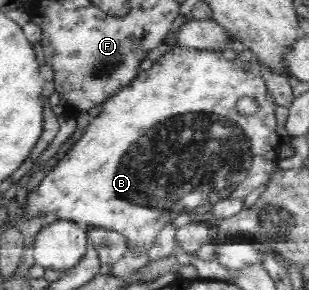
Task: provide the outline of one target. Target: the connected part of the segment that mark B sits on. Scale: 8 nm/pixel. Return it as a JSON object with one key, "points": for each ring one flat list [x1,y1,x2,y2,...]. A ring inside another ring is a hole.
{"points":[[185,46,169,48,155,62,149,63,148,69,143,68,138,77,134,78,134,81,131,81,124,86,124,89,120,89,118,93,103,103,100,114,90,121,82,136,65,153,63,159,59,159,56,166,48,172,48,175,31,189,23,207,22,220,32,219,36,215,47,215,49,222,67,219,76,223,86,223,87,226,93,225,94,227,113,229,124,235,129,249,148,251,156,241,158,231,170,224,170,221,173,221,177,214,189,213,190,211,195,211,198,214,206,213,220,200,226,198,244,199,249,194,257,194,264,188,270,181,272,174,278,170,278,149,282,141,278,131,276,131,275,110,277,107,276,100,268,91,266,81,263,80,261,63,250,49,244,49,240,54,236,54,231,47,226,47,226,49,194,49],[242,97,251,97,258,103,258,111,254,115,245,117,238,112,236,103]]}

